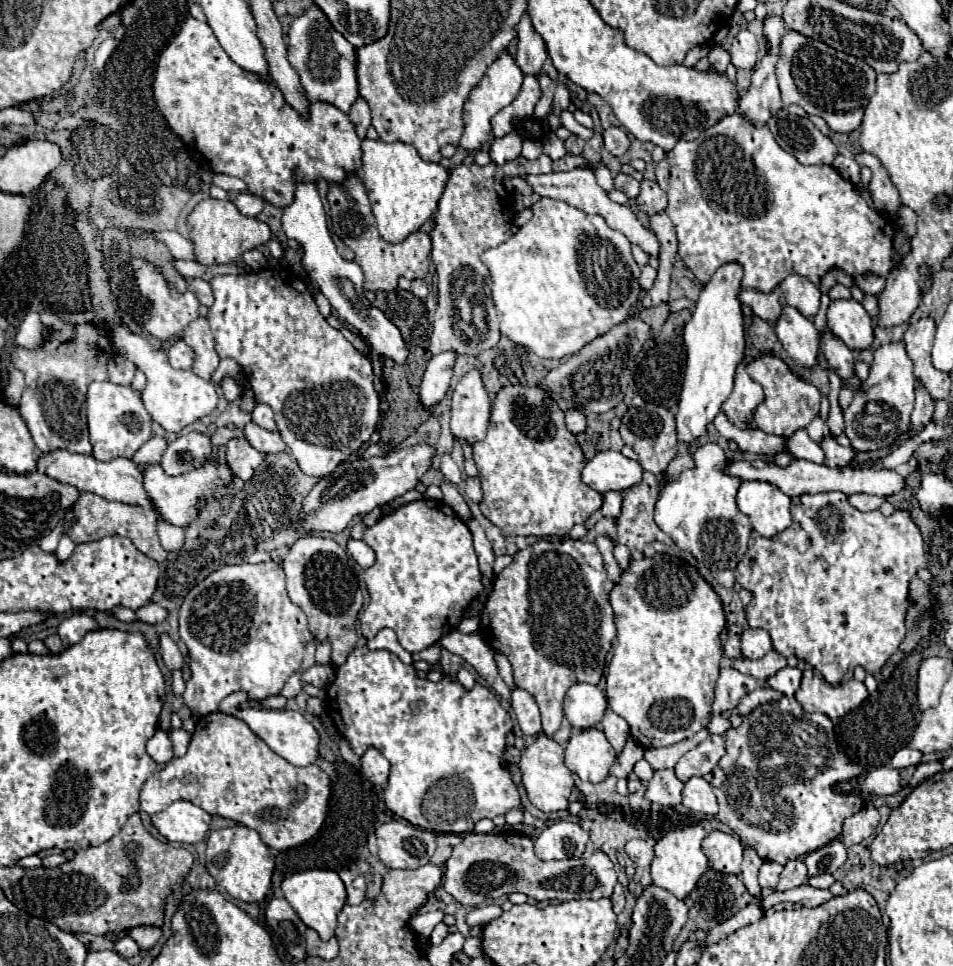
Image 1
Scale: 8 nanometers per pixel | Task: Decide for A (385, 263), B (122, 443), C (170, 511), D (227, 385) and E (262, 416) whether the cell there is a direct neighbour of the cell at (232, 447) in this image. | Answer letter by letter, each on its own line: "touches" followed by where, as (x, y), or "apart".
A: apart
B: apart
C: touches (231, 469)
D: apart
E: apart

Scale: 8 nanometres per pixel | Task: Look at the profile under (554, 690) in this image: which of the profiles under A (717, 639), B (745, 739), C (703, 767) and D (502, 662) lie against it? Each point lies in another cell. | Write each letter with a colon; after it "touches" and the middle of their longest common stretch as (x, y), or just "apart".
A: touches (613, 618)
B: apart
C: apart
D: touches (509, 663)

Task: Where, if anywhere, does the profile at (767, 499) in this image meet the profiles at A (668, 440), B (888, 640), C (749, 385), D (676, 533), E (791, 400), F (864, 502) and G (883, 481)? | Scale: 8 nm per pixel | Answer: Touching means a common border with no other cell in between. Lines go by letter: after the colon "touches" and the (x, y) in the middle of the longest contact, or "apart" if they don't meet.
A: apart
B: touches (780, 531)
C: apart
D: touches (739, 508)
E: apart
F: apart
G: touches (770, 483)

